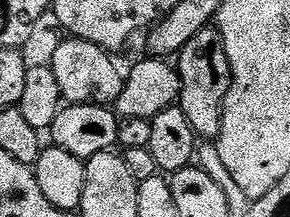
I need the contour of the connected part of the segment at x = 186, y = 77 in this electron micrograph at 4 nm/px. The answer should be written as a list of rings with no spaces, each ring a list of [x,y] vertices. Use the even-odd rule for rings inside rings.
[[[211,26],[200,30],[200,34],[196,34],[196,38],[192,38],[192,42],[188,42],[188,46],[184,46],[178,53],[176,67],[182,83],[178,104],[188,117],[194,135],[203,141],[217,141],[222,121],[222,107],[232,86],[232,70],[228,62],[228,54],[224,50],[224,42],[217,27]]]

